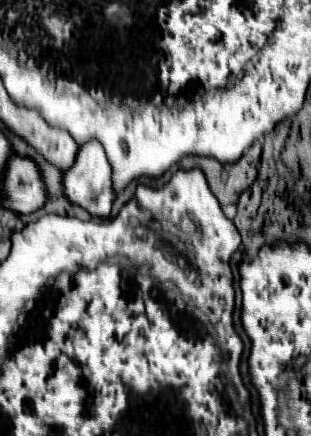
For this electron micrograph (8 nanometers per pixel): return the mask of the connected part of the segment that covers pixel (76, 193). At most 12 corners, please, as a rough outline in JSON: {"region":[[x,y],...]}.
{"region":[[86,141],[64,171],[66,197],[108,217],[112,165],[100,141]]}

